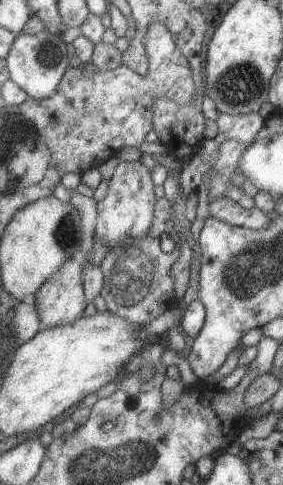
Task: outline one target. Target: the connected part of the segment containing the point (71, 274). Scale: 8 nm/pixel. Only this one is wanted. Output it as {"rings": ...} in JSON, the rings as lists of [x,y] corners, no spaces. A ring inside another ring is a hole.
{"rings":[[[83,259],[67,260],[39,290],[36,305],[47,328],[69,326],[86,318],[87,300]]]}

